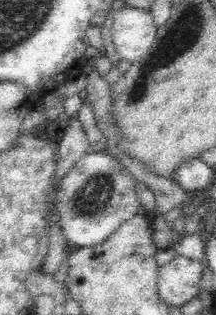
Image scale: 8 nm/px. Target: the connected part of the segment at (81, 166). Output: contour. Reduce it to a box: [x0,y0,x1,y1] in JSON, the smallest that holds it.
[53,151,140,248]

